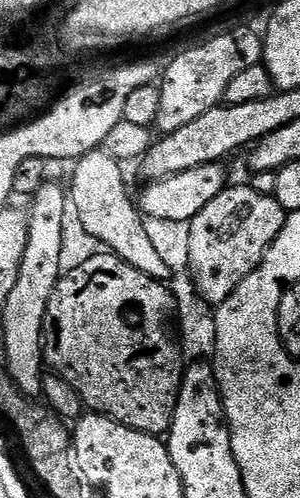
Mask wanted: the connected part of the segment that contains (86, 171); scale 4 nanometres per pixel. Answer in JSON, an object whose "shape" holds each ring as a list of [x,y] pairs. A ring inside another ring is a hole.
{"shape":[[[96,150],[74,161],[75,173],[69,184],[69,197],[78,205],[78,213],[85,230],[104,244],[106,251],[114,252],[129,266],[141,270],[154,280],[170,281],[171,268],[159,253],[153,237],[147,233],[148,225],[139,211],[133,196],[127,193],[127,180],[123,177],[124,165],[106,150]]]}

